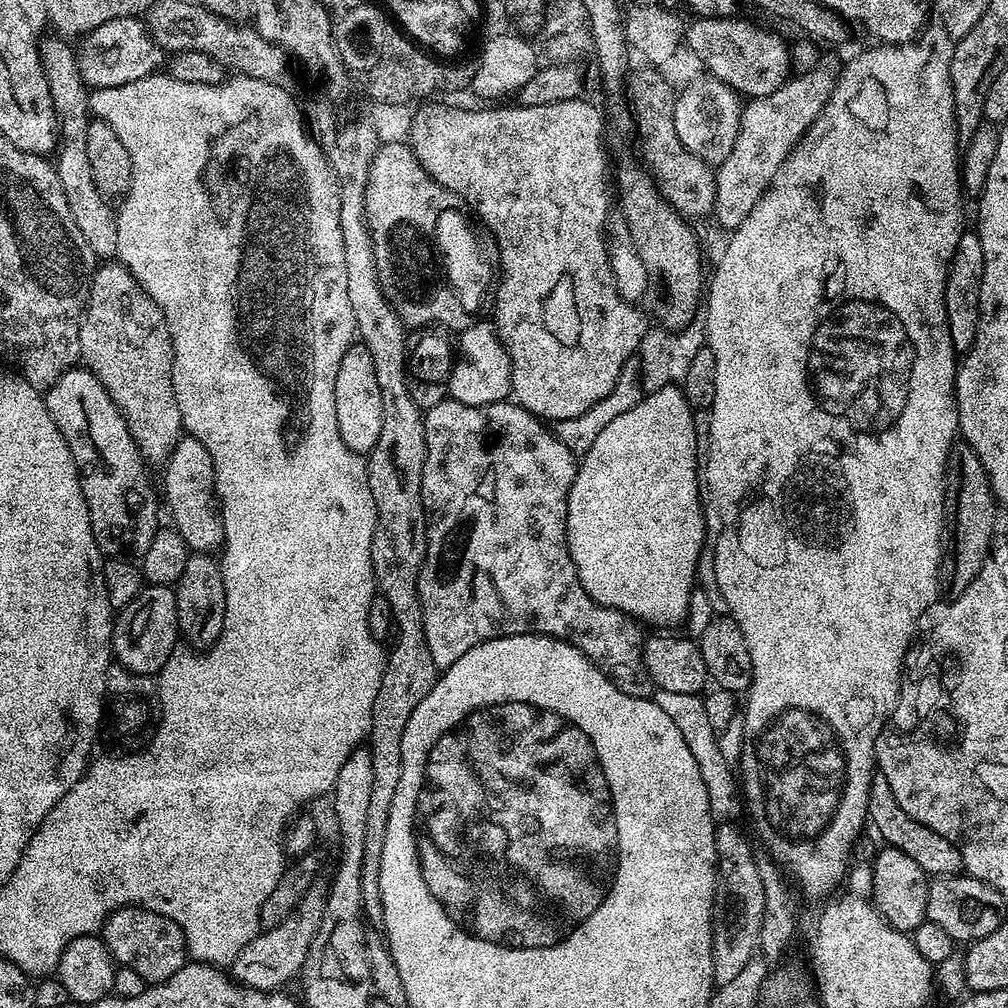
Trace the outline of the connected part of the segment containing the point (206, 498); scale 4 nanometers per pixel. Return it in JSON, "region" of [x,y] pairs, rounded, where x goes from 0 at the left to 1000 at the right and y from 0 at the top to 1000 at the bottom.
{"region":[[[180,432],[167,459],[162,461],[161,468],[161,492],[165,500],[167,495],[167,500],[171,503],[170,519],[175,527],[181,530],[191,549],[213,549],[222,538],[222,518],[218,515],[218,501],[214,495],[212,458],[208,454],[208,446],[204,446],[204,442],[200,442],[200,438],[196,438],[191,433]]]}

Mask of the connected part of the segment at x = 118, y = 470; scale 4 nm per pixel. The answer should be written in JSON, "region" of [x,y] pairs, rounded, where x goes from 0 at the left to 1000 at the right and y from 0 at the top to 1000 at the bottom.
{"region":[[[82,363],[73,364],[65,371],[62,371],[58,379],[54,379],[46,386],[43,394],[46,407],[50,407],[54,423],[58,423],[62,435],[65,435],[65,442],[69,442],[69,450],[79,467],[79,483],[85,494],[85,502],[89,506],[93,534],[100,549],[115,554],[120,550],[135,548],[135,552],[141,554],[145,546],[149,546],[149,538],[153,538],[155,533],[160,497],[157,495],[156,481],[154,484],[150,474],[147,473],[148,461],[140,452],[117,403],[113,403],[109,391],[105,391],[101,379],[97,379],[95,372]]]}

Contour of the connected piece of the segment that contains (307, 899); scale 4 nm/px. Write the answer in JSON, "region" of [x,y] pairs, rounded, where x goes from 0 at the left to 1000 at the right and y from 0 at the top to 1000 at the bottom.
{"region":[[[311,879],[298,892],[294,903],[276,919],[264,921],[242,938],[240,946],[228,958],[228,967],[236,976],[257,984],[272,984],[281,981],[290,971],[297,969],[302,962],[304,950],[311,943],[310,936],[315,933],[321,916],[321,898],[325,895],[325,881]]]}

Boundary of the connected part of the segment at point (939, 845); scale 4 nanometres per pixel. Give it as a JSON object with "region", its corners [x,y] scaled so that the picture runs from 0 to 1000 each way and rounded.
{"region":[[[872,768],[866,769],[863,776],[861,813],[864,820],[869,820],[870,827],[877,832],[876,836],[880,840],[895,843],[895,847],[907,851],[907,855],[911,855],[911,859],[915,859],[915,863],[920,865],[922,870],[947,869],[955,862],[956,856],[951,843],[941,833],[935,831],[935,827],[927,827],[923,819],[915,819],[915,815],[903,812],[903,808],[899,808],[899,804],[891,800],[879,772]]]}

